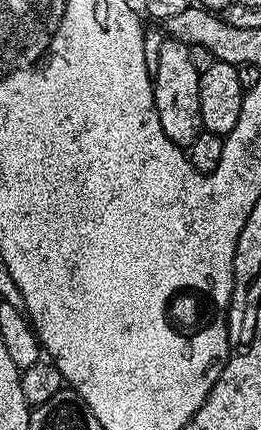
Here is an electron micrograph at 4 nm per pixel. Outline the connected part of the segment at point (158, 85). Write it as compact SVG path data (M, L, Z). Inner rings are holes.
M165 38L158 53L158 65L152 75L152 92L156 102L158 121L162 121L162 133L170 137L180 147L192 146L193 141L205 130L202 125L202 105L200 104L200 73L190 61L190 47L187 43Z

